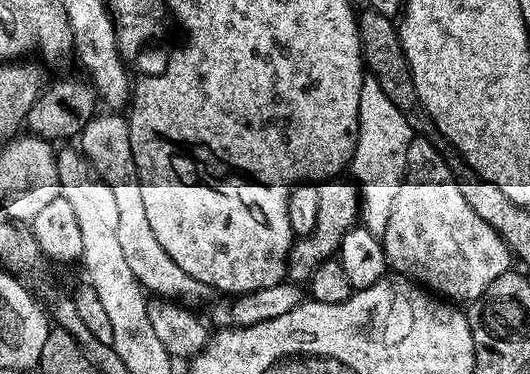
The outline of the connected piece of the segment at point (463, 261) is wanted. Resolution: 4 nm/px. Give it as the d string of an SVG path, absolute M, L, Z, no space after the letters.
M413 137L406 177L382 235L388 265L397 275L456 304L470 304L482 296L514 263L512 250L494 227L470 208L463 190L434 145L424 137Z

